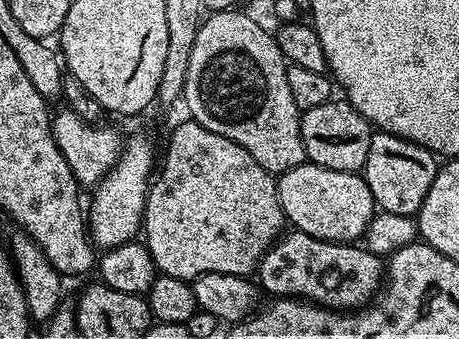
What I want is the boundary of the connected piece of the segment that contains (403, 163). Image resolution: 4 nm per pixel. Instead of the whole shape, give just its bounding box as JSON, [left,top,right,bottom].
[363,131,438,217]

